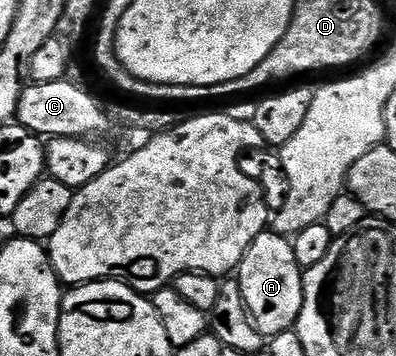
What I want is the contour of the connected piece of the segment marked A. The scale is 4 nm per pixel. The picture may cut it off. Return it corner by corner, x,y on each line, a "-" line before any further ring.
267,231
248,247
236,270
236,280
254,325
269,339
294,329
304,303
303,270
296,263
294,246
283,234

